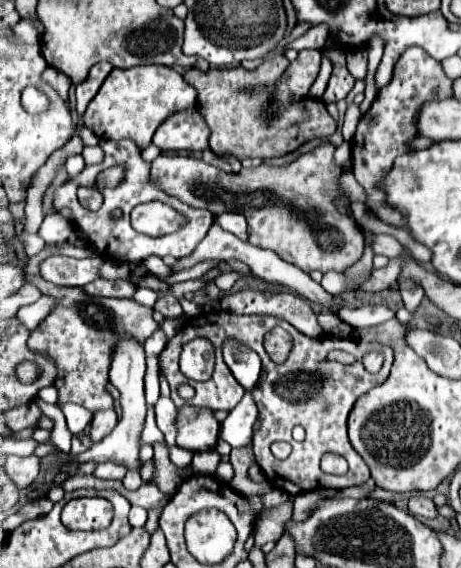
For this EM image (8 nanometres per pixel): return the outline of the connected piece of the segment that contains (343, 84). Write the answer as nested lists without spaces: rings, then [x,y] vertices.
[[[324,49],[322,53],[332,61],[332,75],[322,97],[322,101],[328,105],[344,99],[350,93],[354,87],[354,77],[348,73],[346,53],[342,49]]]

